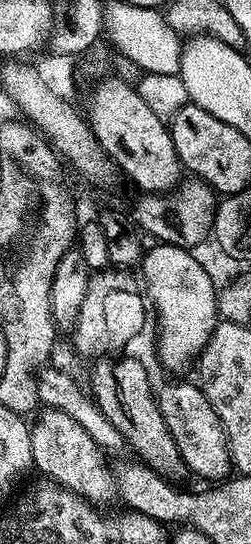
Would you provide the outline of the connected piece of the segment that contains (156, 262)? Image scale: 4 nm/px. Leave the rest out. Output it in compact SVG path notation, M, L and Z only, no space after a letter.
M153 244L149 251L144 251L140 266L144 293L151 303L152 313L153 310L157 313L157 354L167 369L185 370L200 359L201 351L217 327L218 287L195 256L183 246Z

